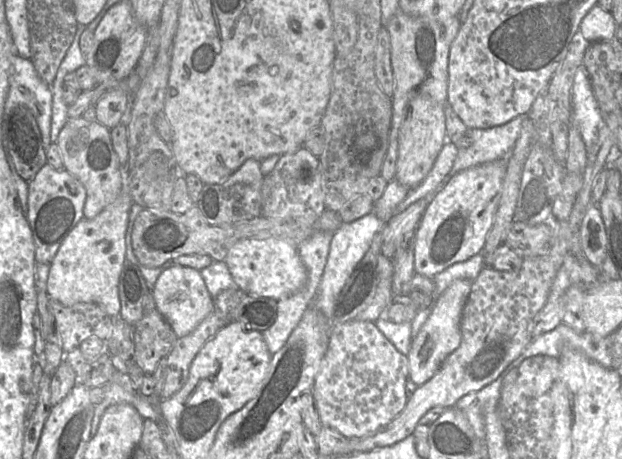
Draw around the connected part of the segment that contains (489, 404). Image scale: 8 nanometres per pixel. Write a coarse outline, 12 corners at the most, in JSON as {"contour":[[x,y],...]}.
{"contour":[[504,379],[463,396],[454,405],[485,441],[484,416],[497,411]]}

